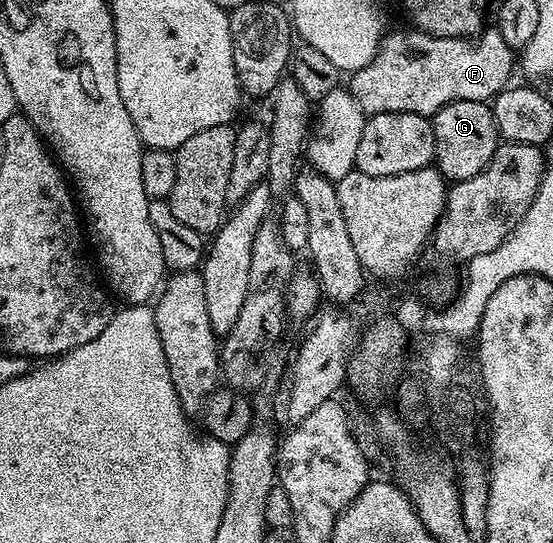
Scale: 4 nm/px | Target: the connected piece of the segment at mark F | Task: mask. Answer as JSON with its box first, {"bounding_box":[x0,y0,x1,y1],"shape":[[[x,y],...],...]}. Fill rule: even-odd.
{"bounding_box":[350,29,514,117],"shape":[[[419,29],[411,30],[389,30],[380,43],[380,51],[374,61],[362,69],[351,72],[350,90],[358,105],[364,110],[365,116],[371,117],[378,113],[418,113],[431,117],[438,113],[438,109],[454,101],[488,103],[509,86],[511,79],[508,78],[512,75],[512,63],[514,67],[514,52],[510,45],[506,45],[500,31],[481,30],[473,41],[471,38],[438,37],[427,35]]]}

